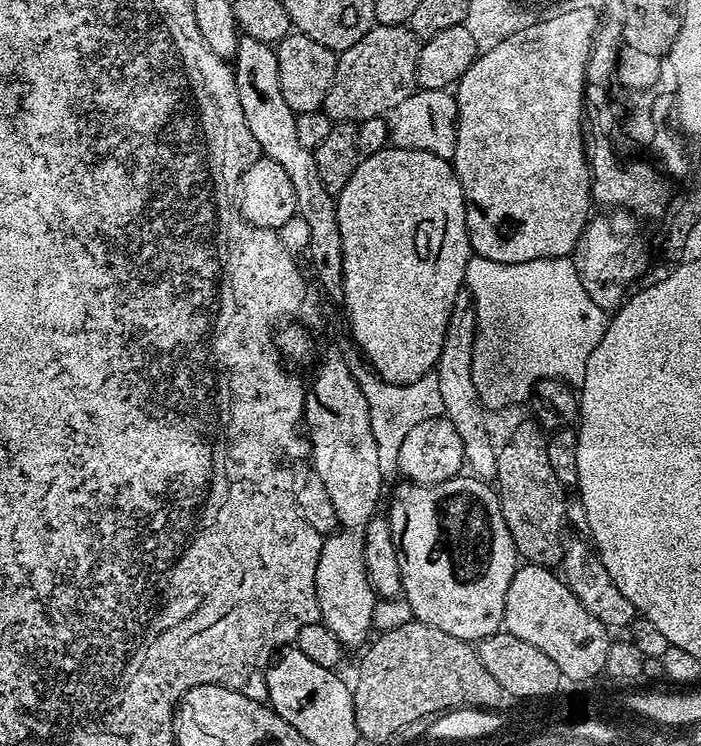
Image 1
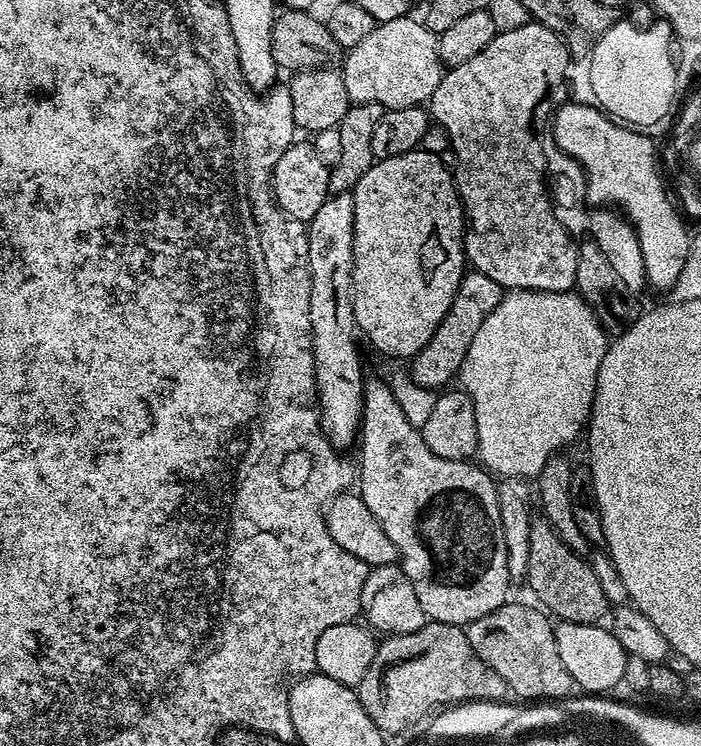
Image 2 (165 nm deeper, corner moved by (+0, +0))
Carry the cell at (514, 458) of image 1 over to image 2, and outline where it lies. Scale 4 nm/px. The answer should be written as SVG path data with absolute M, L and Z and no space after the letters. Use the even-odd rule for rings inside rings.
M545 520L532 522L524 582L536 596L535 601L559 621L597 623L602 620L601 617L604 612L607 613L610 606L589 561L572 552Z

